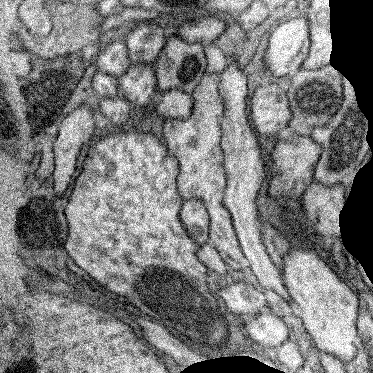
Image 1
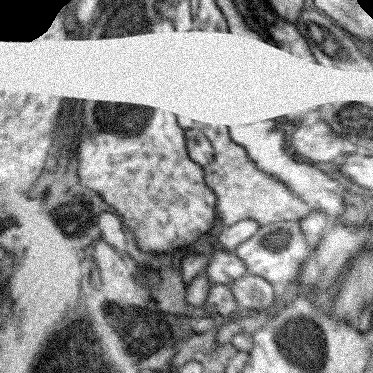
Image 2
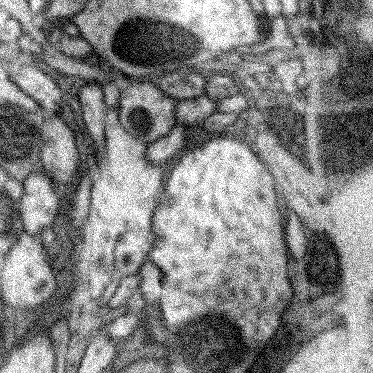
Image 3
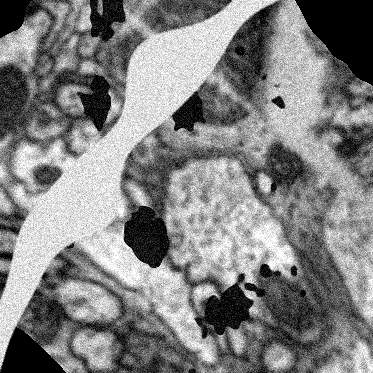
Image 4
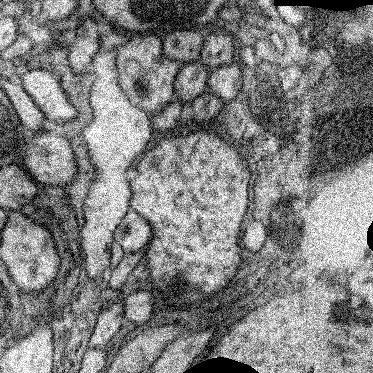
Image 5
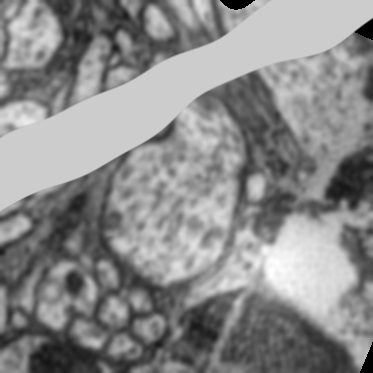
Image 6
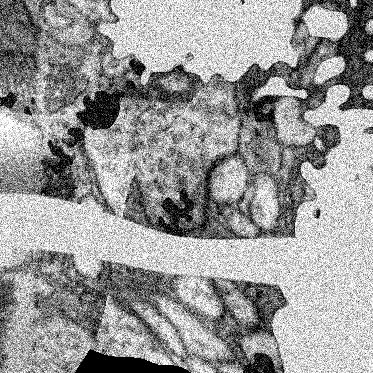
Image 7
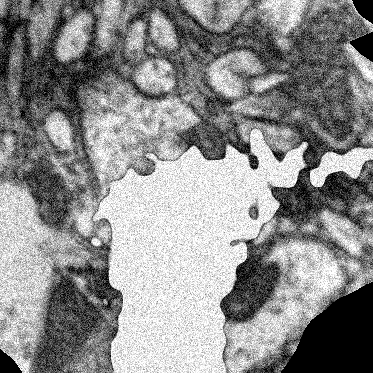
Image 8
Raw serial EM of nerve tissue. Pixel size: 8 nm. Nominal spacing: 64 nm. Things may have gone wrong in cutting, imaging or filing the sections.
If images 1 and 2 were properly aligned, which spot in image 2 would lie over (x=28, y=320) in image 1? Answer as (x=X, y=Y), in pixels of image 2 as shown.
(x=0, y=179)

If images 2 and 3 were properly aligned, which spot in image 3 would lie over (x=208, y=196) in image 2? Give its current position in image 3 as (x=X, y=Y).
(x=162, y=221)

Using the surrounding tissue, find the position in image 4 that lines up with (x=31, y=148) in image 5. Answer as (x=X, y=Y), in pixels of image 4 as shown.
(x=72, y=306)

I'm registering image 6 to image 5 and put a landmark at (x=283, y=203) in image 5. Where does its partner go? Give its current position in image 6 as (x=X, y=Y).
(x=262, y=231)

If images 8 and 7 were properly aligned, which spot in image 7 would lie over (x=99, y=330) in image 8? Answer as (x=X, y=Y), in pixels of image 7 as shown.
(x=22, y=48)

